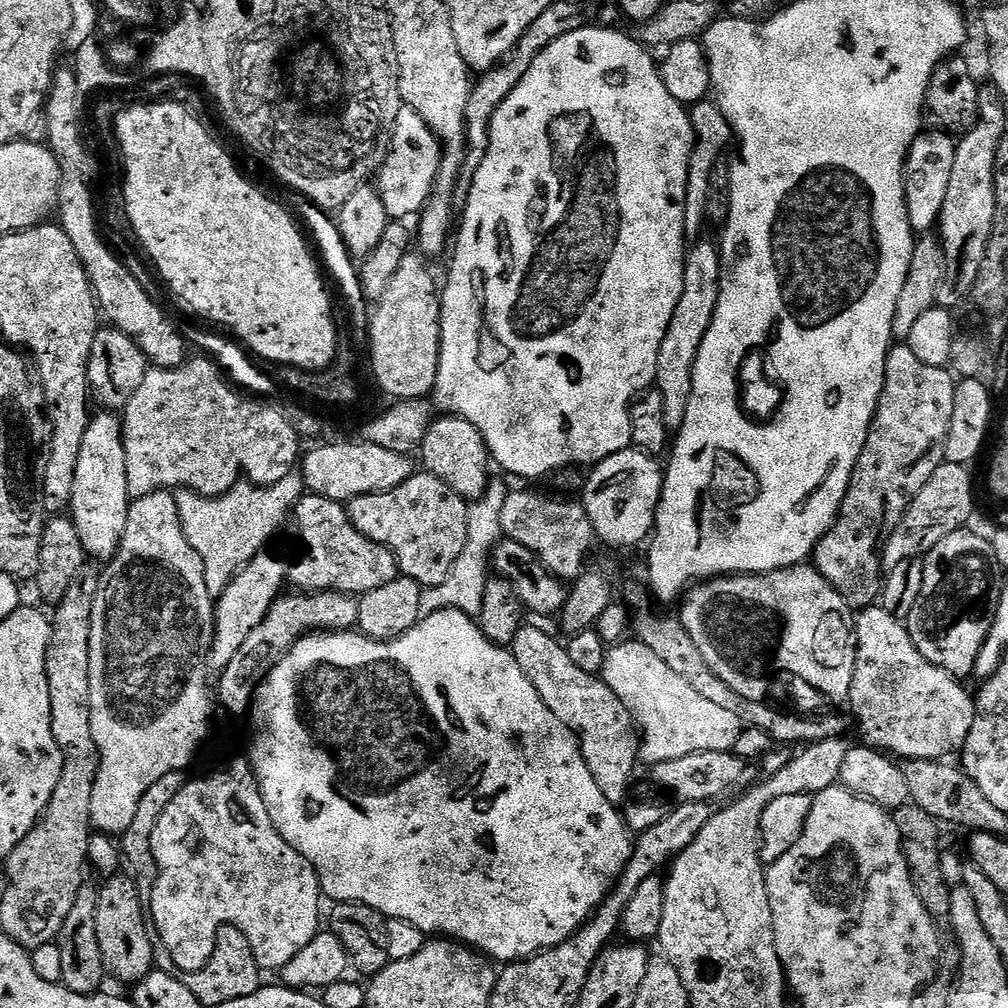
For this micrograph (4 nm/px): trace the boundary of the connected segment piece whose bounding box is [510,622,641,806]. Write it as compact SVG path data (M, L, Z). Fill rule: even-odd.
M528 622L514 634L510 651L518 666L522 666L522 674L526 674L530 686L538 690L538 698L546 702L550 714L575 734L582 758L586 766L590 766L598 790L606 794L610 803L623 805L629 799L628 780L635 778L636 764L641 763L636 723L622 698L610 690L608 680L579 668L571 660L567 647L558 641L556 636L542 634L535 623Z

